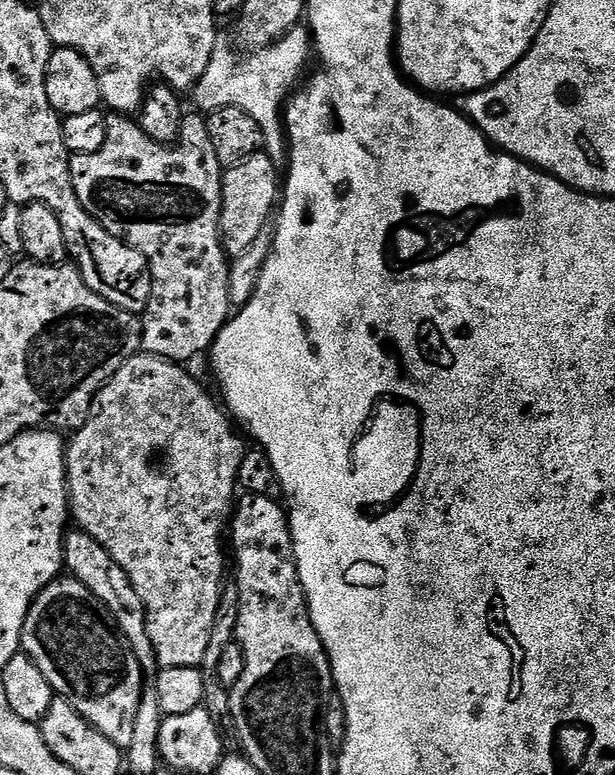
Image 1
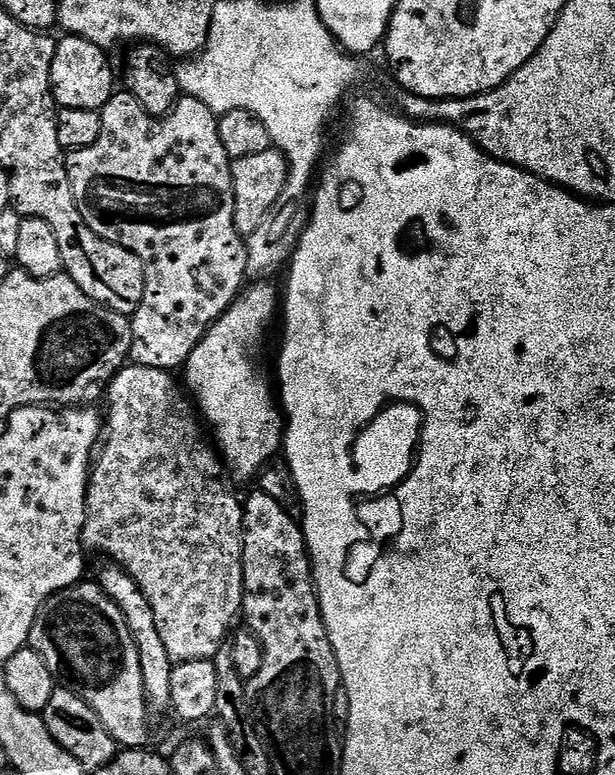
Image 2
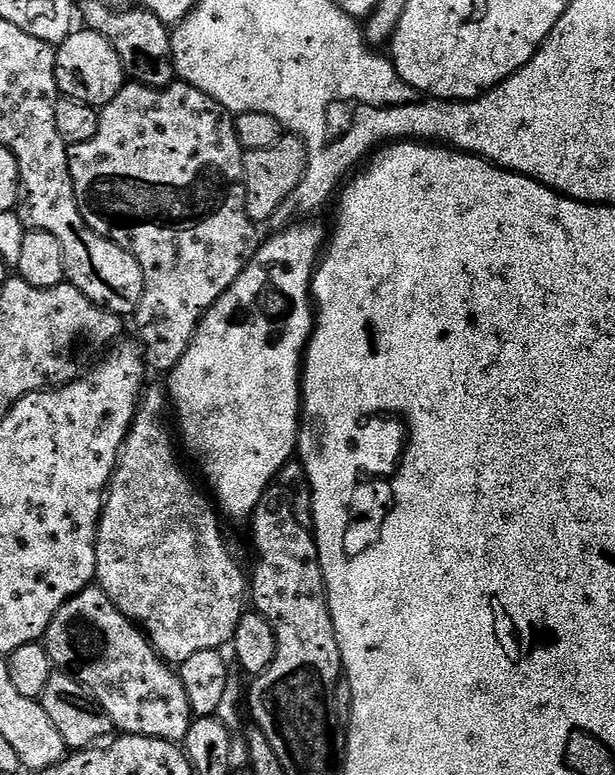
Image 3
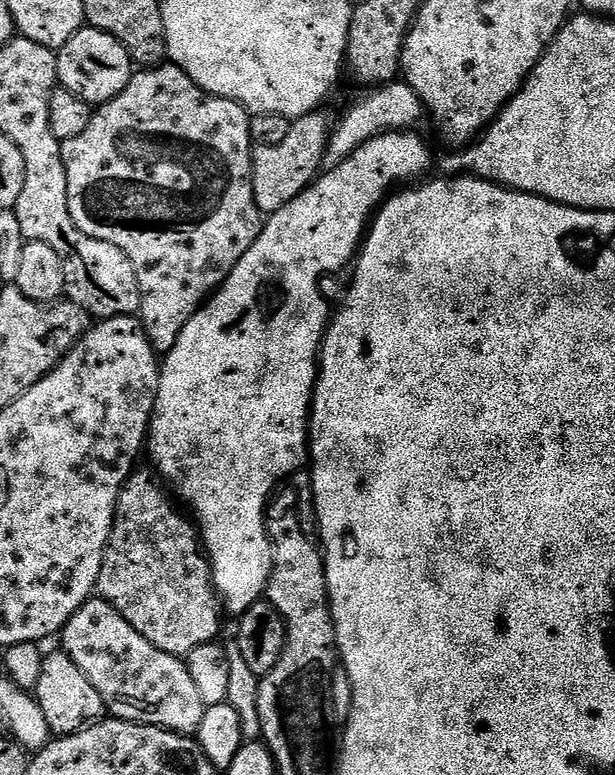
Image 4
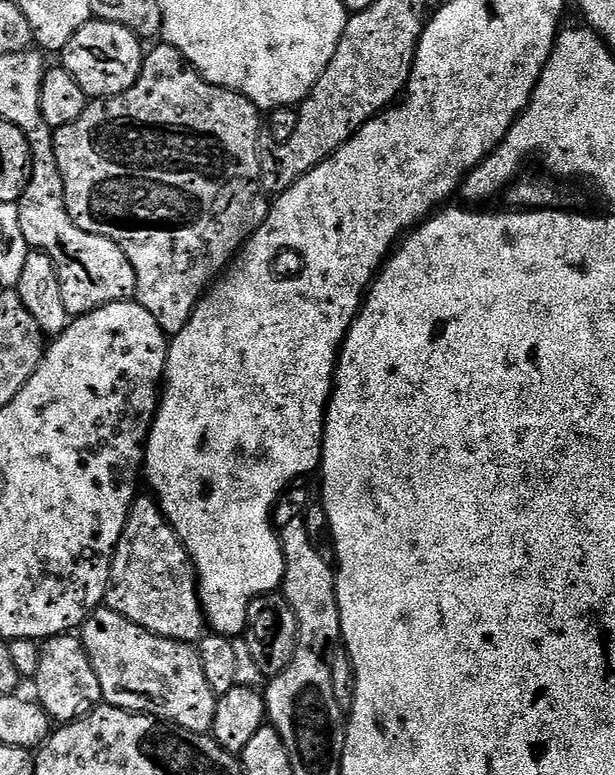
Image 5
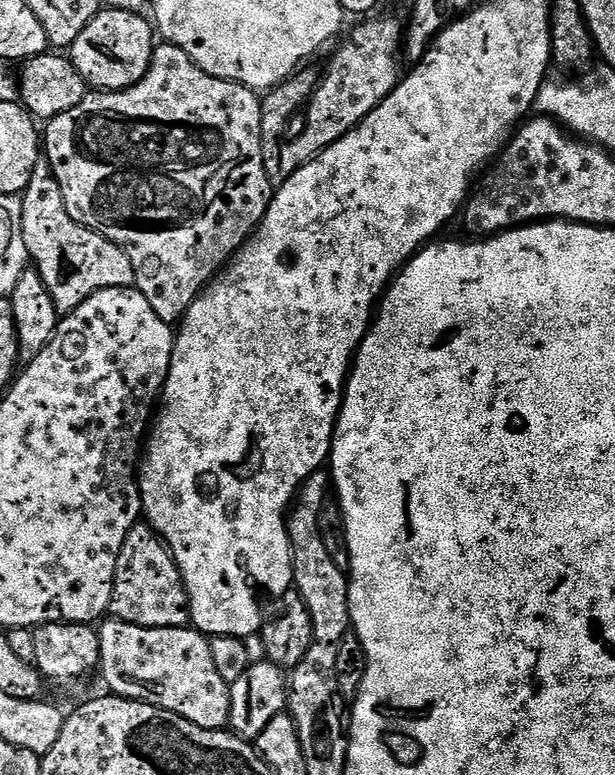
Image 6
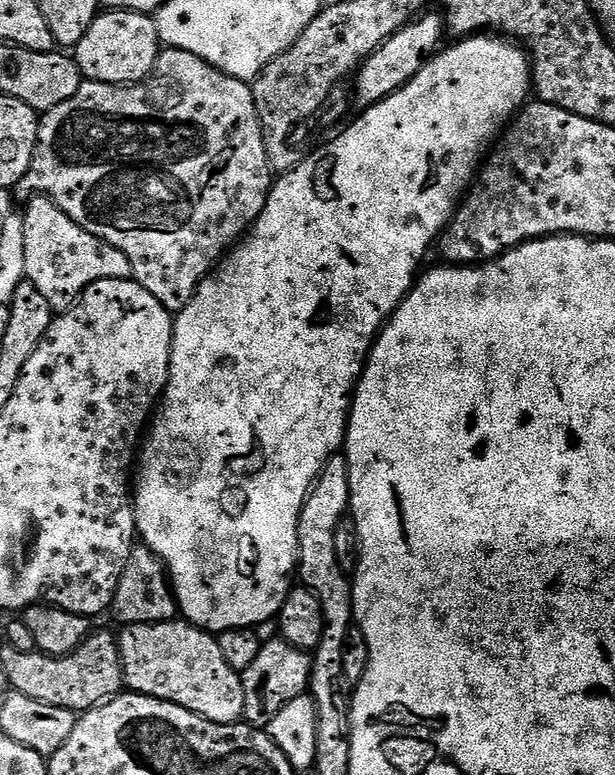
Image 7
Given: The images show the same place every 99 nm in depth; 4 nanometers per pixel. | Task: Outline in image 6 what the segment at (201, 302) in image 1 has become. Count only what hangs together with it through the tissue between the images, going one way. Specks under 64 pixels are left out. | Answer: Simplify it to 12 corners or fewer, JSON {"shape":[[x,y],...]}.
{"shape":[[160,42],[47,121],[74,222],[175,325],[274,195],[261,97]]}

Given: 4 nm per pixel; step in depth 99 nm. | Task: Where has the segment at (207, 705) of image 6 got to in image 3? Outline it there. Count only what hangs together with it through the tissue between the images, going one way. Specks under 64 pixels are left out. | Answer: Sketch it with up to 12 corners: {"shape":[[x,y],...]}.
{"shape":[[103,587],[42,641],[121,733],[182,742],[177,669]]}

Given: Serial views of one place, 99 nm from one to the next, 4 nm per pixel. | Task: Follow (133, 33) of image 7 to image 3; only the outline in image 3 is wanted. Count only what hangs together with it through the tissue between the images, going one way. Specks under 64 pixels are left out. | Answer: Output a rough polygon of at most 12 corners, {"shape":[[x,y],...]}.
{"shape":[[73,31],[56,48],[64,96],[109,104],[126,77],[118,50]]}

